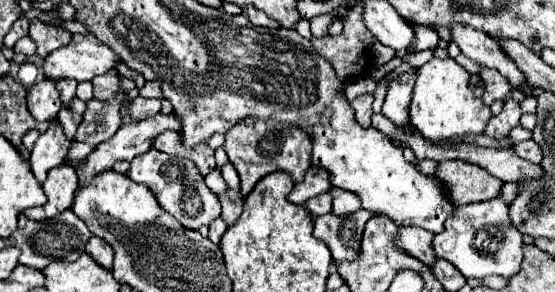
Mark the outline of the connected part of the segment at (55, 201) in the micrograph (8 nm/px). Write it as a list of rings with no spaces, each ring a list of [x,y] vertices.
[[[59,165],[47,173],[47,179],[43,183],[43,191],[47,195],[47,205],[27,209],[23,215],[33,221],[45,221],[61,215],[65,209],[73,203],[73,193],[79,185],[79,177],[73,167]]]

